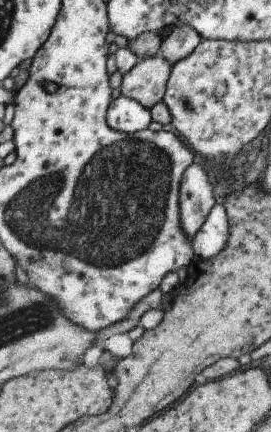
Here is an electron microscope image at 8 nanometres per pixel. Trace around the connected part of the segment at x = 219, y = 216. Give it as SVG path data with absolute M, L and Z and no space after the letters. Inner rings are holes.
M214 205L200 229L194 233L191 247L194 257L212 259L228 241L228 221L223 205Z

